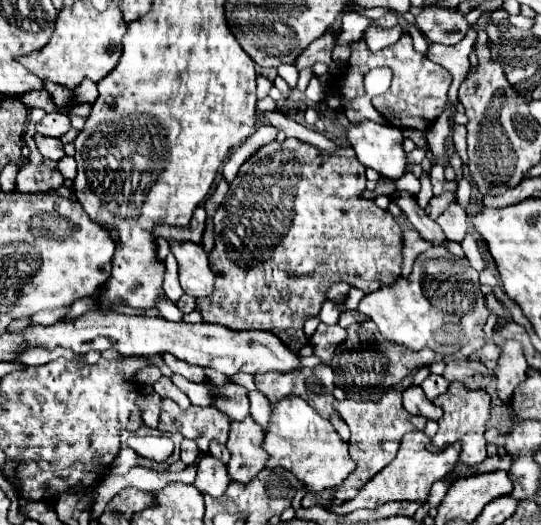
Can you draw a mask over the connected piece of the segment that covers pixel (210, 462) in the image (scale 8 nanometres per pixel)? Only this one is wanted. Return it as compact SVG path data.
M210 455L204 457L198 463L198 475L196 475L194 487L200 493L208 493L210 497L218 499L218 497L224 495L228 483L230 483L230 477L226 473L226 465L224 463L220 463L218 459L214 459Z

